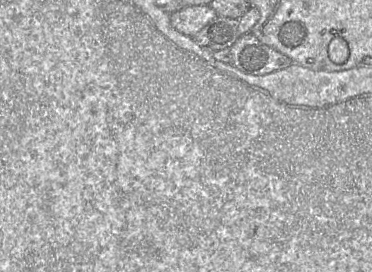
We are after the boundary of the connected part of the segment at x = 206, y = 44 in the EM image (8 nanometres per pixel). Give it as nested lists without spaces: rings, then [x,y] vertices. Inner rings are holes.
[[[217,16],[193,38],[196,44],[212,52],[231,48],[239,38],[239,19]]]

